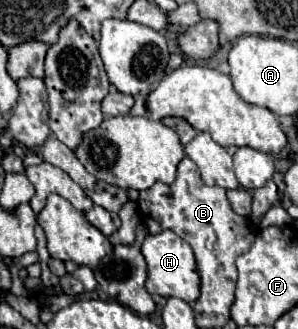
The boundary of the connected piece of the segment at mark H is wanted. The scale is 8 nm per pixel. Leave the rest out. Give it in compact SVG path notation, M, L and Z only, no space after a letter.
M163 230L161 234L147 236L143 246L141 246L141 252L147 260L147 270L149 270L145 288L151 294L159 294L159 296L165 296L165 298L175 296L175 298L181 298L189 304L199 298L201 280L199 280L199 274L197 274L197 268L195 268L195 256L193 256L191 246L183 238L179 238L171 230Z

